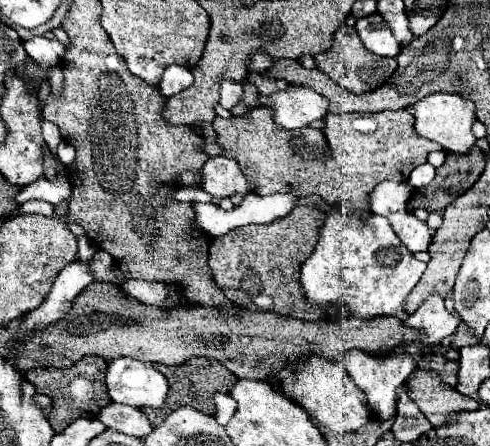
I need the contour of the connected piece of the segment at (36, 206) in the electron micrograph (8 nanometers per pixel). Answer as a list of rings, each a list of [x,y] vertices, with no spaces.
[[[27,201],[21,209],[17,209],[17,215],[23,213],[41,213],[41,215],[53,215],[53,205],[47,201]]]

